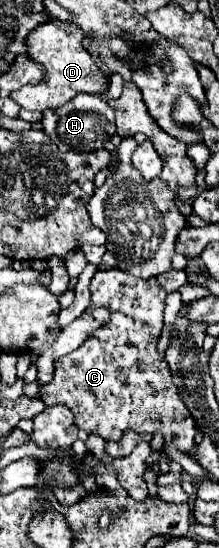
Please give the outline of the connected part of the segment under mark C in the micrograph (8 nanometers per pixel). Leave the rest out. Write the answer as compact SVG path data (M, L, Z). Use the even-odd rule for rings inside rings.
M109 269L99 271L91 279L91 309L99 307L99 303L105 303L111 307L111 319L93 333L77 351L59 357L55 361L55 373L53 379L47 385L41 385L41 399L45 407L53 407L57 403L67 405L75 415L75 425L79 429L85 429L87 433L95 433L103 437L105 441L119 443L125 431L135 433L161 433L165 437L167 445L177 447L181 453L191 455L195 451L195 435L197 425L187 407L183 405L179 391L173 383L171 369L167 361L157 353L157 339L163 329L163 309L165 309L165 291L157 285L153 279L141 279L133 277L127 271L121 269Z

